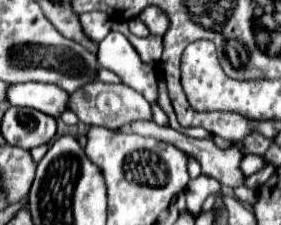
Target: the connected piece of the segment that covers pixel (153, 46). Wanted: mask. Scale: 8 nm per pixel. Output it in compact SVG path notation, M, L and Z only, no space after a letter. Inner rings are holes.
M120 25L118 27L120 33L124 33L128 37L128 41L132 43L132 47L136 49L136 53L140 55L140 59L148 65L156 65L160 61L160 55L162 55L162 37L156 37L156 35L150 35L146 39L140 39L136 35L132 35L128 31L128 25Z

